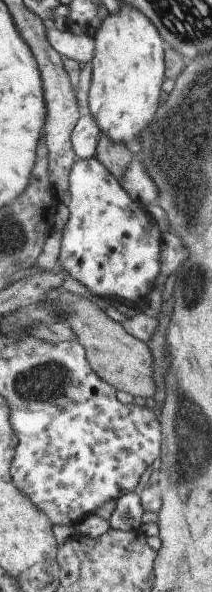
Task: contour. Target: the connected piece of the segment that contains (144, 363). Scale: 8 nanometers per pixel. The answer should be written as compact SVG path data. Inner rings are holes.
M62 288L52 292L46 300L53 299L61 303L61 307L69 307L69 315L65 315L67 323L77 333L79 341L87 349L87 358L91 369L101 375L107 383L111 383L117 390L128 392L133 396L148 398L155 395L155 381L153 381L153 357L147 343L139 341L123 329L121 322L114 321L91 299L81 295L64 291Z

